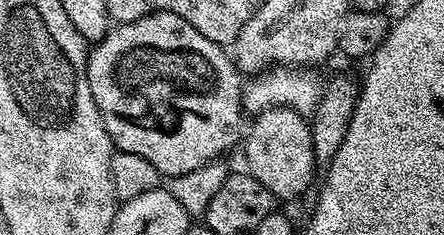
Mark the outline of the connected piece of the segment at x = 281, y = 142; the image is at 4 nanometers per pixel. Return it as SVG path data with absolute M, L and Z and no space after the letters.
M269 108L257 113L251 120L254 121L250 129L248 124L244 132L245 167L250 175L260 182L260 186L268 186L270 193L279 201L294 200L301 192L308 191L314 180L316 165L307 117L291 108Z

